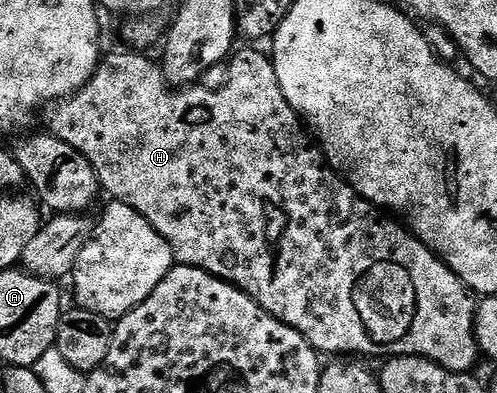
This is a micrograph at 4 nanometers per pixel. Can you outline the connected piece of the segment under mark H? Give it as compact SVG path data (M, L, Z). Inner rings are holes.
M130 49L121 50L107 59L105 56L99 62L93 77L76 94L68 99L58 100L49 108L48 131L56 138L63 139L91 163L101 190L110 194L109 198L113 202L136 209L140 217L150 222L152 229L156 229L156 233L160 233L160 237L168 241L175 260L181 266L195 267L226 283L233 283L272 317L301 333L314 346L315 351L327 351L330 357L418 355L440 365L445 371L470 373L475 370L473 367L480 360L480 352L474 332L476 299L470 288L447 263L443 263L434 252L429 251L401 222L383 213L373 203L360 198L353 187L330 168L321 150L312 142L303 120L288 105L288 97L284 97L280 81L276 77L274 60L267 52L265 55L262 51L235 50L229 60L230 67L228 63L224 71L226 84L219 91L209 91L203 85L175 89L170 86L161 66L146 56L149 54L135 53Z

